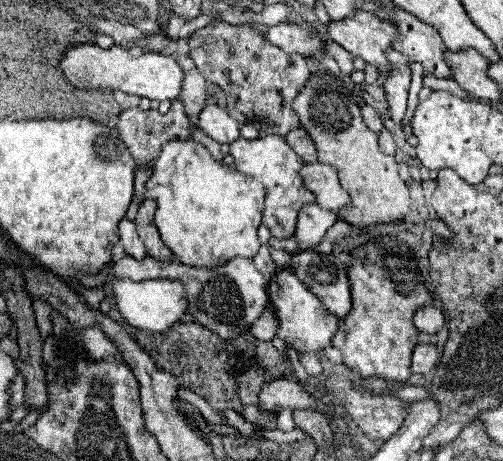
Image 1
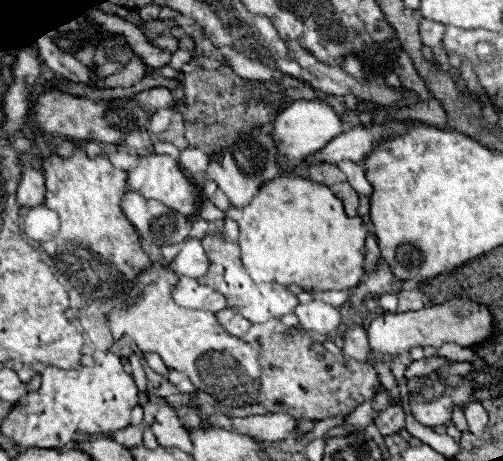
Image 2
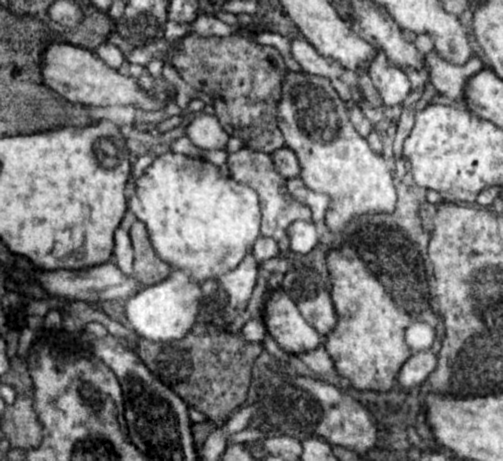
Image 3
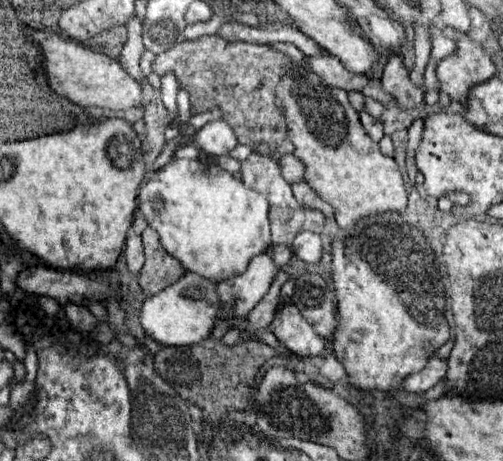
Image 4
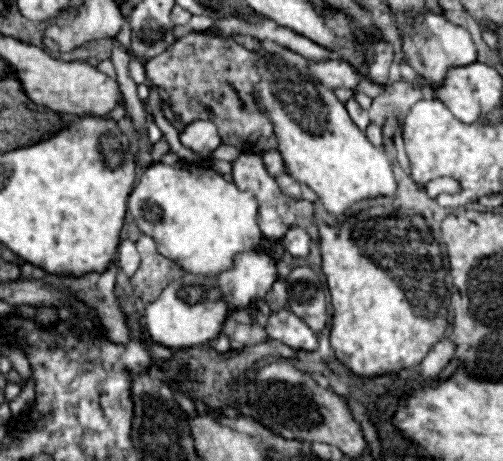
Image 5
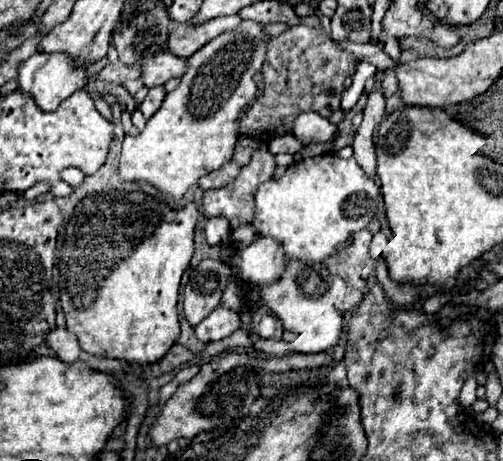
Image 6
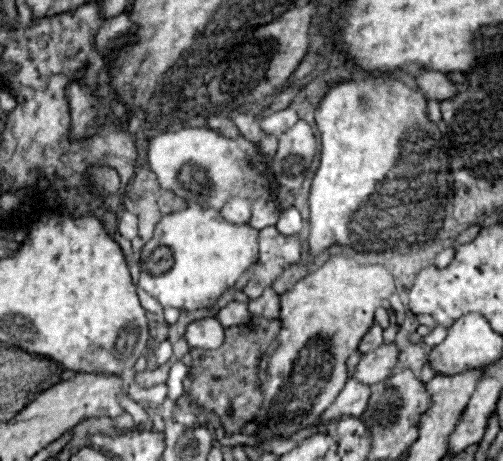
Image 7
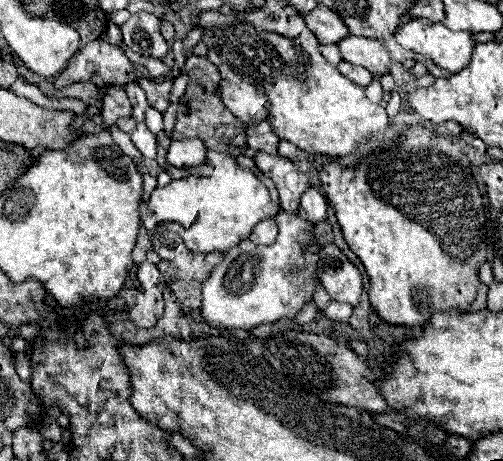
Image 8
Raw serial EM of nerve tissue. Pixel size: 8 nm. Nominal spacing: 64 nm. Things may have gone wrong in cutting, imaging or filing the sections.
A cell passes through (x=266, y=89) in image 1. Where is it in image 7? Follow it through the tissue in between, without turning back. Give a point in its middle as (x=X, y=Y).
(x=225, y=378)

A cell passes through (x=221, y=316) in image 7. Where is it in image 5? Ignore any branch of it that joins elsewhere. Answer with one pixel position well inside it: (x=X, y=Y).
(x=228, y=153)

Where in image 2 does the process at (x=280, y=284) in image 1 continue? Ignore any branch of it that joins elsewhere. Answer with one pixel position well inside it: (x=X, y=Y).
(x=157, y=176)

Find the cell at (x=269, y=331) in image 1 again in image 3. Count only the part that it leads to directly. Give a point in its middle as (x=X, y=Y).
(x=255, y=331)

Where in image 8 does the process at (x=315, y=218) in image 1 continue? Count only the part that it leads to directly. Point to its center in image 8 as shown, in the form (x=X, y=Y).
(x=314, y=206)

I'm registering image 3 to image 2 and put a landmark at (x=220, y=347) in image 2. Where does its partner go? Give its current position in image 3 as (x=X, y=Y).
(x=312, y=145)

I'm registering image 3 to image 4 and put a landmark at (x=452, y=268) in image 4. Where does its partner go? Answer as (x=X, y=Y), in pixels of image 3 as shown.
(x=443, y=257)

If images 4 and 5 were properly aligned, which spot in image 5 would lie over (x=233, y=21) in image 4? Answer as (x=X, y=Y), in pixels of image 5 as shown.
(x=214, y=22)

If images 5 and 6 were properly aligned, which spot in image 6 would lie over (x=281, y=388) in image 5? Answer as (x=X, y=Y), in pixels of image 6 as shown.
(x=228, y=381)

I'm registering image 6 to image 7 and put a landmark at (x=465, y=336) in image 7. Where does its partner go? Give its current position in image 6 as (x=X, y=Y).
(x=60, y=88)

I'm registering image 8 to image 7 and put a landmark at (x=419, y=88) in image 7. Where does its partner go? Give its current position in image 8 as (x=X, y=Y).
(x=476, y=302)

